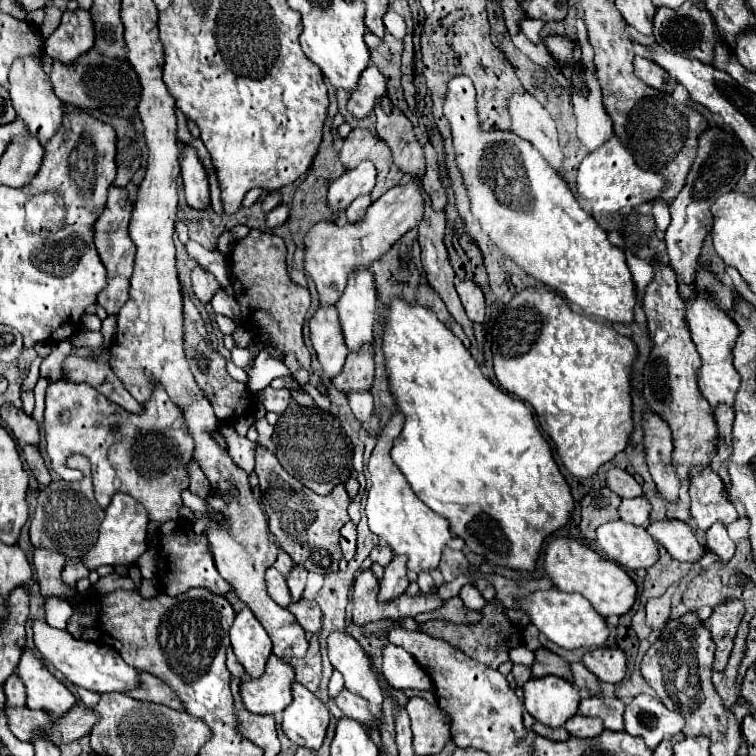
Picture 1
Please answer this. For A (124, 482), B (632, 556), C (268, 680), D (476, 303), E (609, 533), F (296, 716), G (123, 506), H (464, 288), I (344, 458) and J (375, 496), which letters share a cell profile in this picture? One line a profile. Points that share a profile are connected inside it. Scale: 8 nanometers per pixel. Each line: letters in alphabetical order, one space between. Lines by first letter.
A
B E
C
D H
F
G
I
J

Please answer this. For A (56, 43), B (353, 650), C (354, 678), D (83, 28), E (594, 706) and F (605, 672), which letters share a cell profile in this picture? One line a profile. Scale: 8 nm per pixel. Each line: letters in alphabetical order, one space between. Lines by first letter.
A D
B C
E
F

